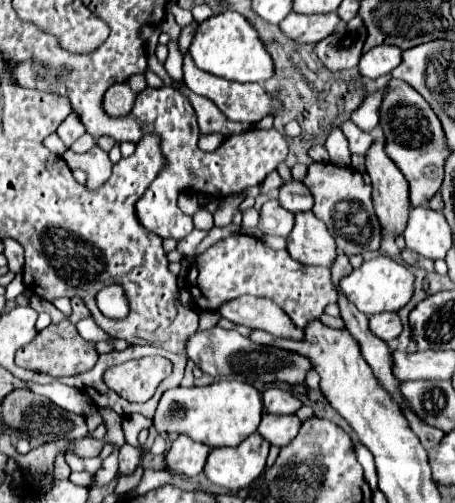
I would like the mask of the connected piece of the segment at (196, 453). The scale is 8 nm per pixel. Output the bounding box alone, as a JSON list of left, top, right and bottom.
[164,435,210,479]

